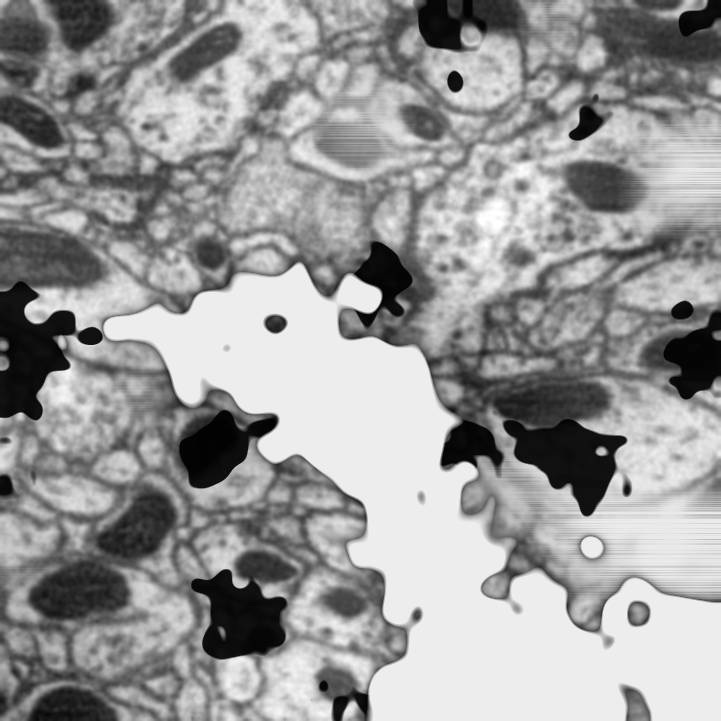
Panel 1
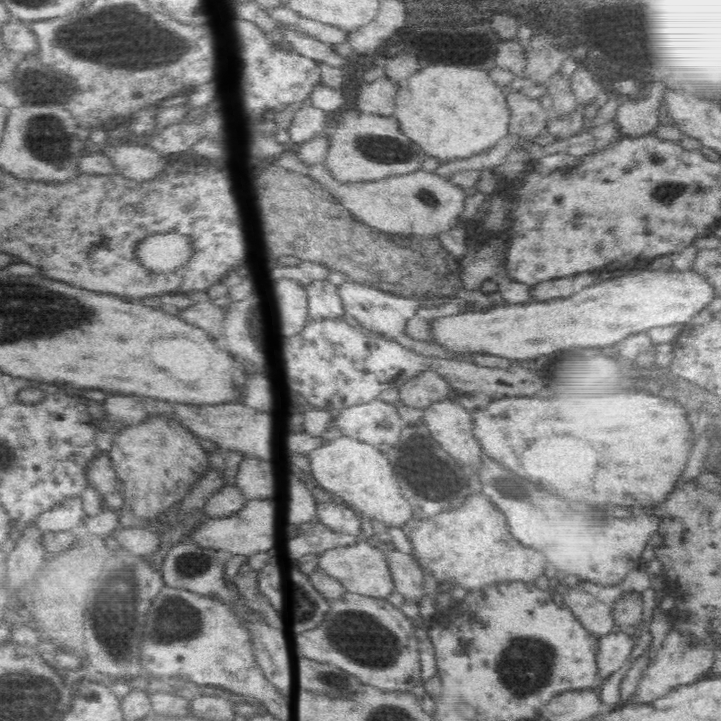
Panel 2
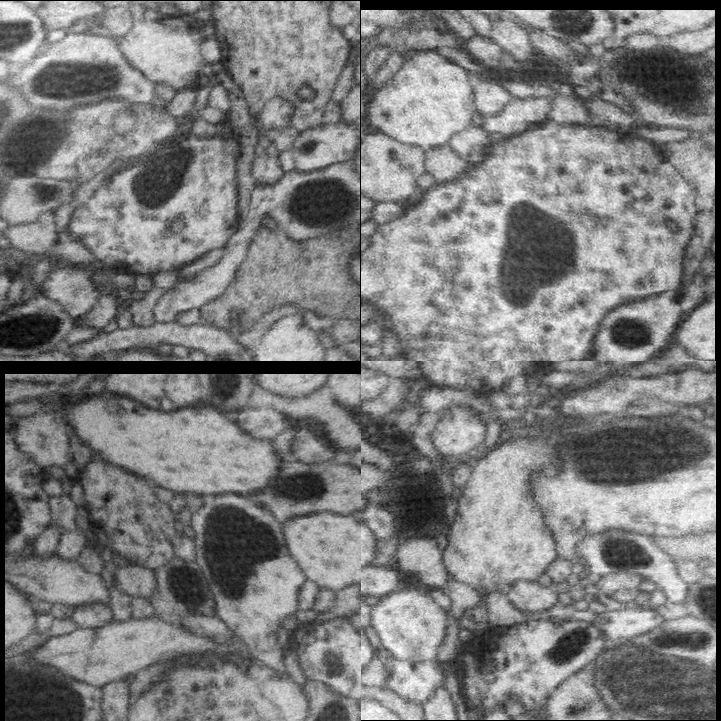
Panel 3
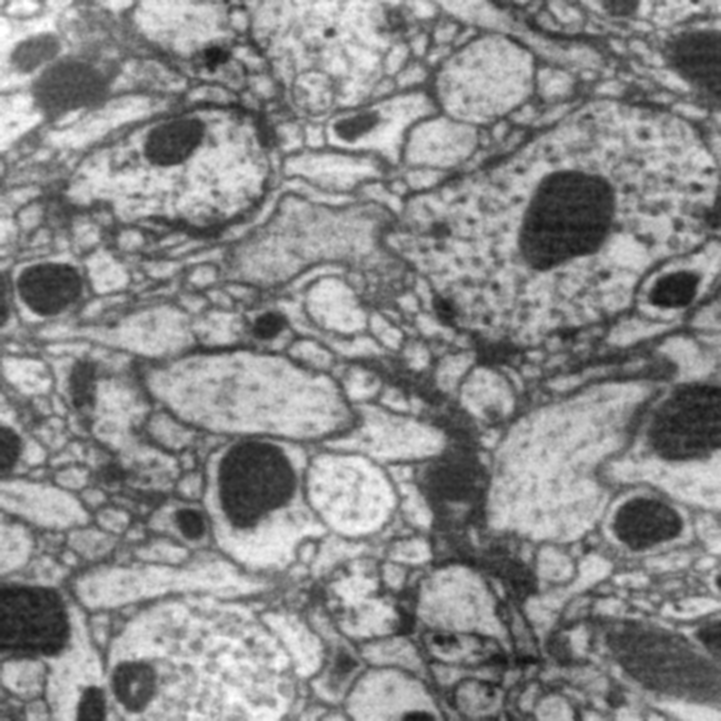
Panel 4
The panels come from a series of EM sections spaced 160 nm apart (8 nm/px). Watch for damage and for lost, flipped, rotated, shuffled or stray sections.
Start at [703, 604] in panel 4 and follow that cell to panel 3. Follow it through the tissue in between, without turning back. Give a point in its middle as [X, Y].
[631, 622]

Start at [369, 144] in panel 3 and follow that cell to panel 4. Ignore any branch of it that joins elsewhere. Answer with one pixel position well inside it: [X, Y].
[441, 142]

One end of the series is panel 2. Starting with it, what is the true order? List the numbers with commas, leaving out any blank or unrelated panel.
2, 1, 3, 4

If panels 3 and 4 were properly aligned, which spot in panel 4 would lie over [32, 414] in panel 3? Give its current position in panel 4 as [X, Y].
[39, 352]

